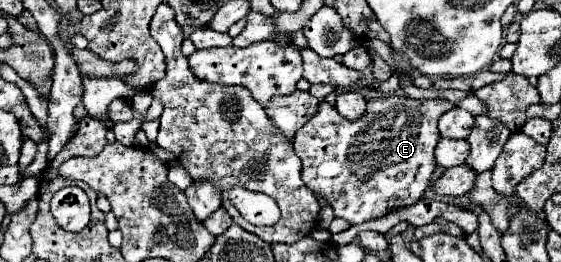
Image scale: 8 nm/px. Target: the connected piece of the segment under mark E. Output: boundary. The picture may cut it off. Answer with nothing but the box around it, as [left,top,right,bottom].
[293,96,453,224]

